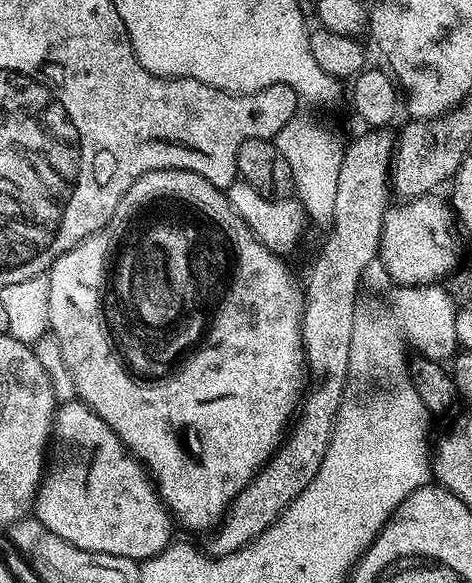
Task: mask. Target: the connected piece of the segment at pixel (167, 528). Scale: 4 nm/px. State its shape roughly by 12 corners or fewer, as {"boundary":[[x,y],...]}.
{"boundary":[[78,399],[58,406],[33,513],[73,547],[173,541],[152,474]]}

